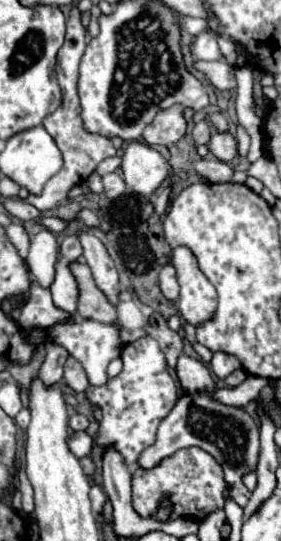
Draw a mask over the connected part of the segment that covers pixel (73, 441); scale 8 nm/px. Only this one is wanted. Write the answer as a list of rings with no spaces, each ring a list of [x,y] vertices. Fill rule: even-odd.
[[[76,431],[76,433],[72,433],[68,437],[68,447],[72,449],[72,453],[76,457],[90,455],[92,453],[92,445],[94,445],[94,439],[88,433],[84,433],[84,431]]]

